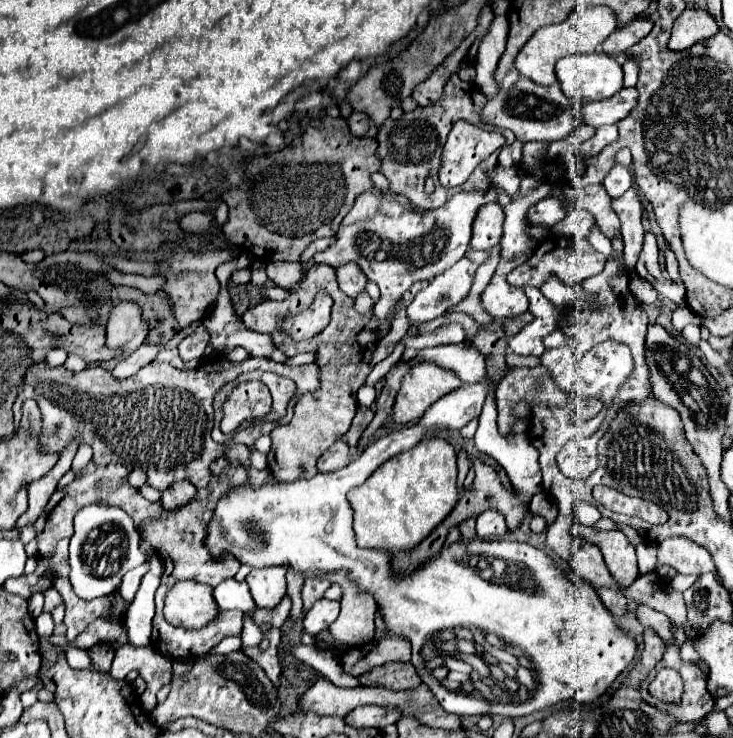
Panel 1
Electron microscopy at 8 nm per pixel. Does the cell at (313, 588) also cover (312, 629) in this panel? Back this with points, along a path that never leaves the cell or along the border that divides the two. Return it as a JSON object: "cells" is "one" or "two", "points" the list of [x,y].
{"cells":"two","points":[[305,612],[308,612],[314,606],[314,603],[316,603],[316,601],[319,601],[320,599],[324,598]]}

